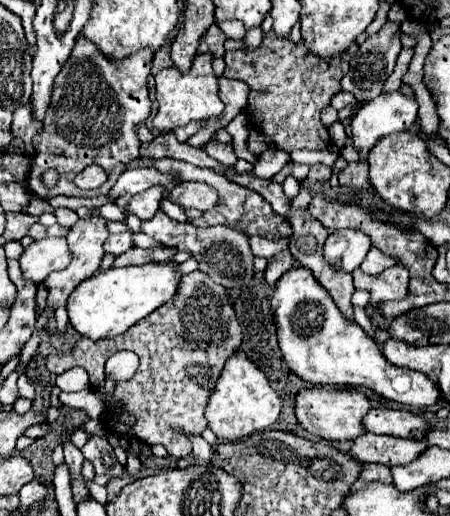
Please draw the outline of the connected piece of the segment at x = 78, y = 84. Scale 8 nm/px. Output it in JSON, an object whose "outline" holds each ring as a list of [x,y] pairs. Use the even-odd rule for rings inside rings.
{"outline":[[[82,34],[76,38],[74,50],[68,58],[68,62],[62,66],[60,74],[56,76],[56,84],[52,88],[52,100],[50,106],[46,110],[46,116],[42,120],[42,130],[32,138],[34,144],[34,164],[30,166],[28,178],[26,178],[26,188],[36,194],[38,198],[54,198],[54,196],[100,196],[100,194],[108,194],[114,186],[114,182],[118,180],[118,176],[126,170],[126,166],[140,158],[140,140],[136,134],[136,128],[150,116],[152,112],[152,102],[148,98],[148,84],[146,78],[150,74],[152,68],[152,58],[154,52],[152,48],[142,48],[136,54],[130,54],[122,60],[114,60],[114,58],[106,58],[90,40],[86,40]],[[84,164],[98,164],[108,172],[108,182],[98,188],[98,190],[80,190],[74,184],[74,176],[82,172]],[[46,170],[56,170],[60,174],[60,182],[56,184],[56,188],[48,190],[46,186],[42,186],[40,182],[40,174],[44,174]]]}

